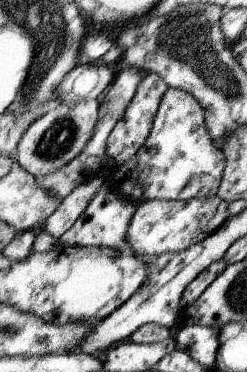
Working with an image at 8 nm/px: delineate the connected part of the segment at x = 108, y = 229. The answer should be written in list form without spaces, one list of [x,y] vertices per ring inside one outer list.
[[[103,184],[86,207],[85,211],[76,219],[74,226],[59,240],[60,244],[68,247],[101,247],[107,246],[113,249],[131,251],[126,243],[126,229],[130,225],[130,219],[139,206],[138,201],[122,199],[119,194],[109,194],[107,184]]]

